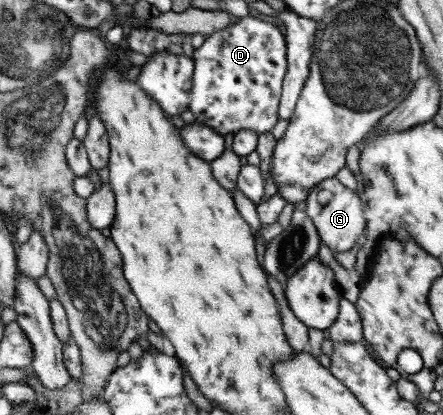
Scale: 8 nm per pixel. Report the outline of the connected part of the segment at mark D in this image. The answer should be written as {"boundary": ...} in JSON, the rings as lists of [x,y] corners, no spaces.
{"boundary":[[[254,16],[242,17],[234,25],[206,37],[204,43],[194,51],[194,88],[190,96],[190,108],[197,123],[213,127],[223,136],[240,130],[254,130],[258,133],[272,131],[280,121],[280,105],[283,98],[284,79],[288,74],[287,35],[269,22]]]}

